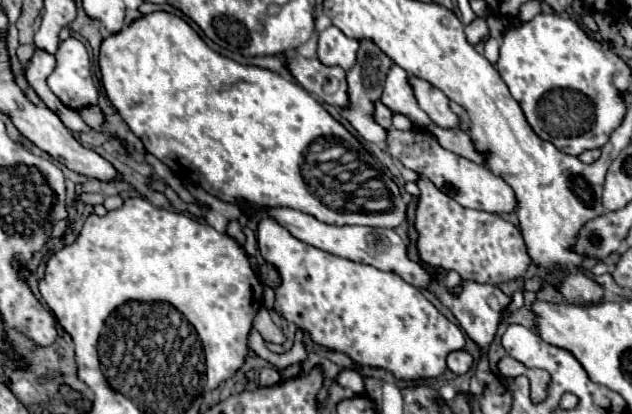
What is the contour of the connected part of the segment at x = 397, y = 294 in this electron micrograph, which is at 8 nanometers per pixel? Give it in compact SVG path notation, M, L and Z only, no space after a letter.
M267 217L259 221L257 243L263 259L269 265L273 265L281 277L281 285L275 289L273 309L287 321L295 323L305 333L309 333L309 337L317 345L341 351L363 367L385 369L393 373L397 379L407 379L407 381L439 377L447 369L445 365L447 355L451 351L465 347L463 331L455 323L451 323L445 315L441 315L435 309L435 305L423 297L423 293L417 287L405 283L399 275L385 273L371 265L353 263L349 259L335 257L321 249L309 247L307 243L295 239L277 221Z

